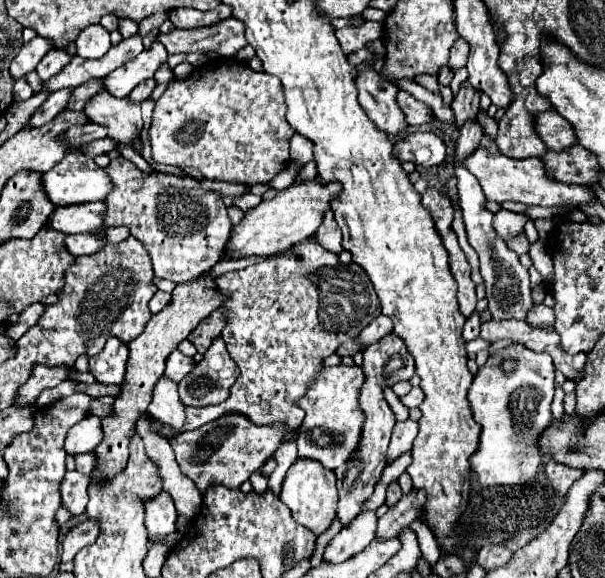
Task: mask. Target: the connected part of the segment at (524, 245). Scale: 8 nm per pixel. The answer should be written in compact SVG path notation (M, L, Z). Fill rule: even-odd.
M520 233L518 237L514 237L508 245L510 245L510 249L512 249L512 251L516 251L518 255L526 255L526 253L528 253L528 249L530 249L530 243L528 243L528 239L526 239L526 235L524 235L524 233Z

